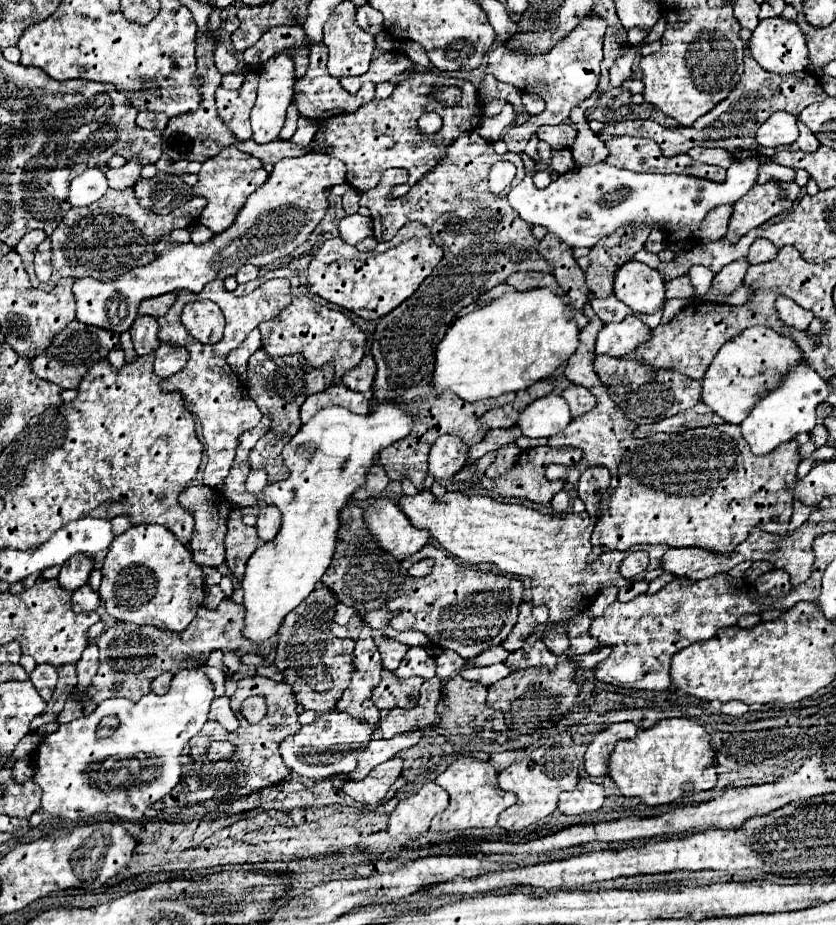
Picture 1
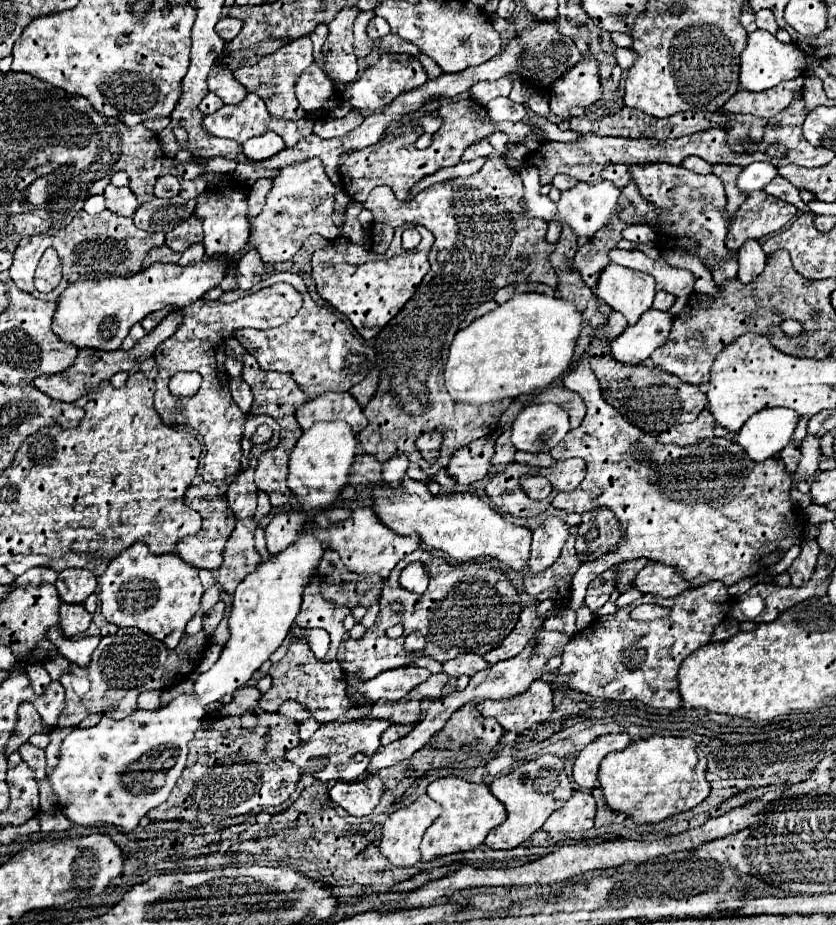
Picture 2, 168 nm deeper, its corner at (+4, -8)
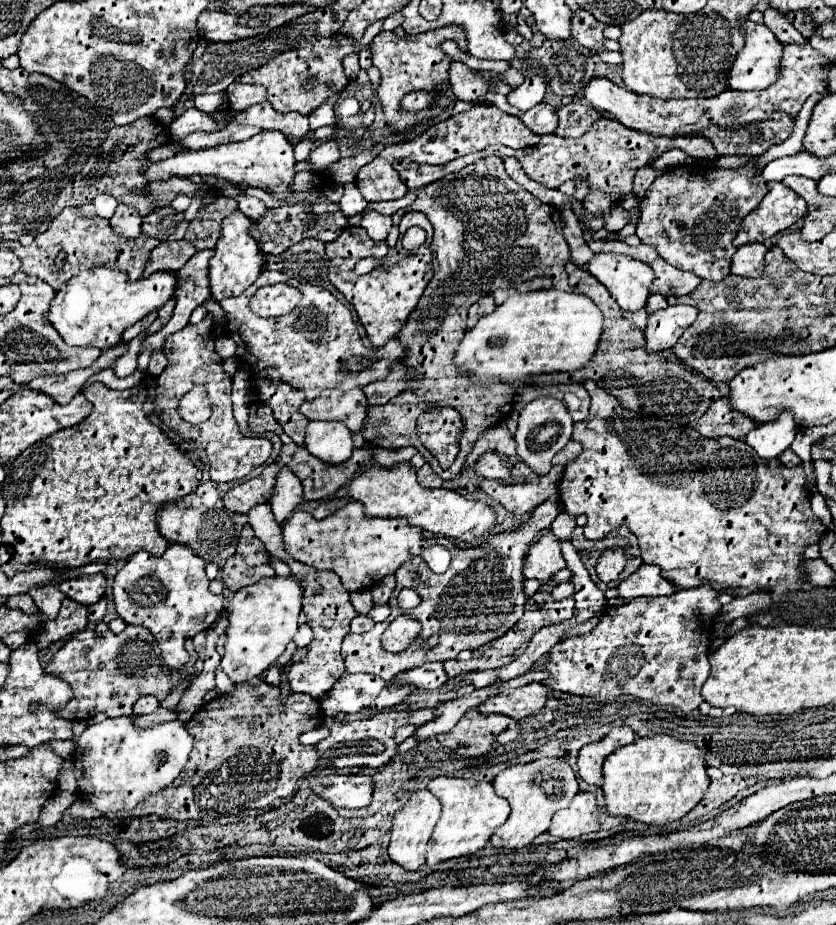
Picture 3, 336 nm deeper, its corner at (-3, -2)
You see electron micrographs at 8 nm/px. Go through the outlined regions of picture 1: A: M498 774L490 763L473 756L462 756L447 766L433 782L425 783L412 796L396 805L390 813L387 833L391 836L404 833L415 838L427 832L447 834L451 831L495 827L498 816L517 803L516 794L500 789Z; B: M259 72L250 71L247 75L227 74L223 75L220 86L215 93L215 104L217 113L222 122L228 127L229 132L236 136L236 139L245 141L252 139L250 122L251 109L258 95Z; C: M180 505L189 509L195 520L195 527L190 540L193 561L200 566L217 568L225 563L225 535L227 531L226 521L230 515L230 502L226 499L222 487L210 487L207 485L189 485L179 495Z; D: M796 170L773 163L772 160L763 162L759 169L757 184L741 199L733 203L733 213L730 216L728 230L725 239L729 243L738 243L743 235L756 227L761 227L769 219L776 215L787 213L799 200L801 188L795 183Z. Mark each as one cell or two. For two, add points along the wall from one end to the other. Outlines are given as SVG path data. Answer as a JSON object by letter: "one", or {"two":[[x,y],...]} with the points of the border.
{"A":{"two":[[433,782],[446,791],[448,803],[431,820],[428,827],[429,831]]},"B":{"two":[[245,76],[244,81],[235,89],[227,89],[220,86]]},"C":"one","D":{"two":[[794,182],[770,180],[757,184]]}}

